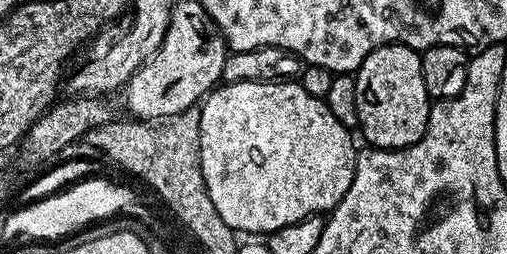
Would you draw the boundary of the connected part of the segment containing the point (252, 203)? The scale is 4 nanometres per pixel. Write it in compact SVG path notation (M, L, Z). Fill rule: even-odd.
M299 81L286 82L229 82L215 87L203 99L200 111L200 167L206 184L206 192L210 192L210 200L214 200L214 208L218 208L218 216L226 220L231 230L244 236L267 236L286 224L294 224L303 218L323 215L330 212L340 203L342 196L346 196L346 188L354 180L356 155L358 146L352 143L349 127L338 124L334 112L330 112L327 101L323 98L310 96L306 88L302 88Z

